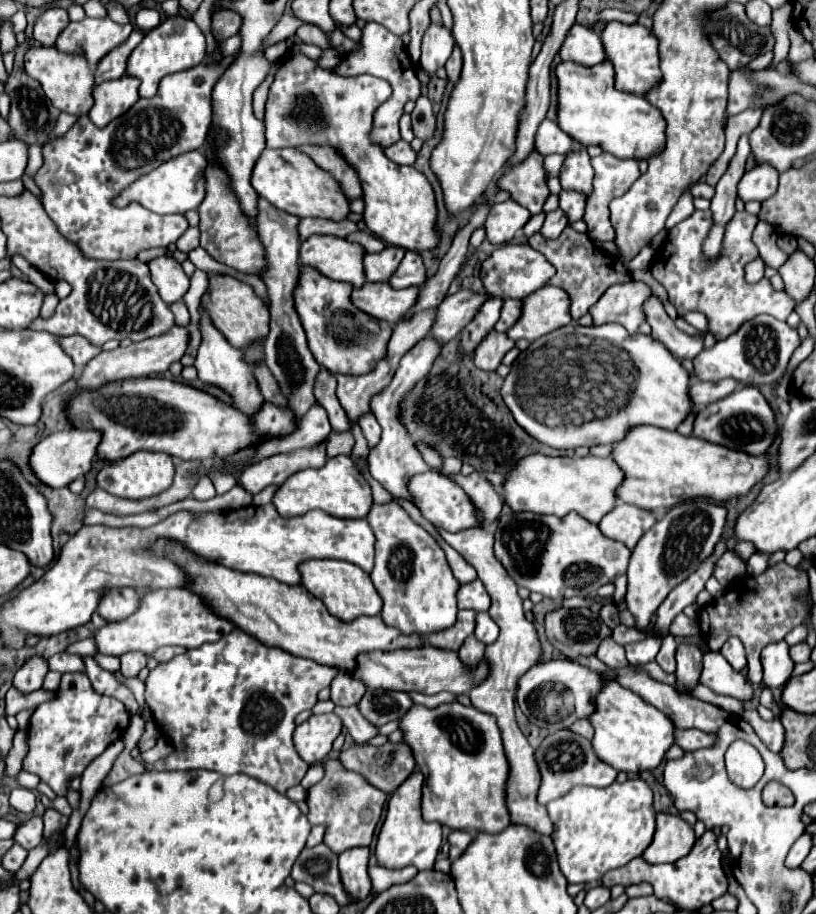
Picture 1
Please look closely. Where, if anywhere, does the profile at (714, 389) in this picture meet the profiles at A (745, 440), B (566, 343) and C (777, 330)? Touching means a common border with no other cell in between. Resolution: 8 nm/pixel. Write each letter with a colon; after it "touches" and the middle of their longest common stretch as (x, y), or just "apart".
A: touches (720, 398)
B: touches (689, 395)
C: touches (719, 380)

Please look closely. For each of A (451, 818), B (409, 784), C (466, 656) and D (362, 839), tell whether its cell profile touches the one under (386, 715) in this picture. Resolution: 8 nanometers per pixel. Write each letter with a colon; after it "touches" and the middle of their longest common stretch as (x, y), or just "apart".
A: touches (406, 712)
B: apart
C: apart
D: apart

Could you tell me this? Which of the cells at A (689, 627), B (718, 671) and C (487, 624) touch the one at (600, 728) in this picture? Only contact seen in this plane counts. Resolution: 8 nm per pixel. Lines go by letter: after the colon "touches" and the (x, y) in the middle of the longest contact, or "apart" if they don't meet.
A: apart
B: apart
C: apart

